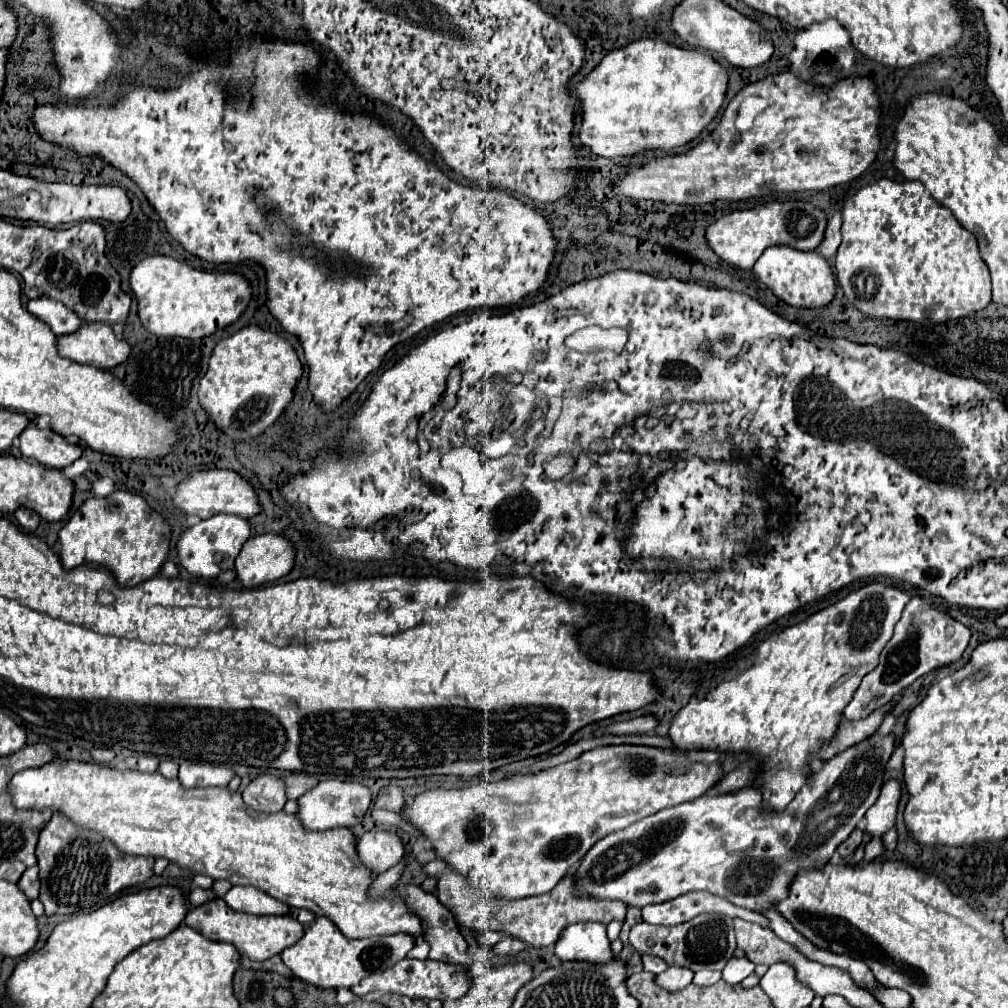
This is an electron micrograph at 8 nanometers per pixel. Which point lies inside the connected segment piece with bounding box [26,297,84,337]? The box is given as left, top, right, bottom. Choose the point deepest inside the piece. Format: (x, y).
(63, 322)

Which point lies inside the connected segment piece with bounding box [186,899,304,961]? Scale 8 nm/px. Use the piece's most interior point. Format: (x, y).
(259, 938)

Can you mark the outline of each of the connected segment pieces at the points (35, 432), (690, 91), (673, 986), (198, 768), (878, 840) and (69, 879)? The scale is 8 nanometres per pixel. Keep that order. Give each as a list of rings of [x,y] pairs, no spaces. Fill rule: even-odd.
[[[34,425],[22,431],[20,451],[22,455],[54,469],[64,469],[82,455],[82,449],[78,445],[68,443],[64,437],[56,435],[50,429],[38,429]]]
[[[640,39],[640,41],[632,41],[628,43],[626,47],[622,49],[616,49],[616,51],[610,51],[602,61],[600,65],[586,77],[582,79],[582,83],[578,83],[576,87],[576,93],[578,93],[578,99],[582,103],[582,127],[580,127],[580,141],[592,149],[592,153],[600,155],[600,157],[606,157],[610,161],[614,161],[616,165],[622,165],[622,167],[630,167],[632,165],[632,159],[640,153],[640,151],[646,151],[646,149],[652,149],[652,151],[670,151],[674,147],[680,147],[680,145],[686,145],[690,141],[694,141],[706,127],[708,123],[718,115],[722,103],[724,103],[724,97],[726,97],[726,89],[728,89],[728,71],[726,67],[722,67],[714,57],[710,57],[708,53],[704,51],[696,51],[696,49],[680,49],[680,47],[674,47],[662,39]]]
[[[668,967],[664,973],[656,975],[656,983],[660,987],[664,987],[666,991],[680,991],[692,983],[692,977],[694,977],[694,973],[686,968]]]
[[[182,763],[178,777],[184,787],[226,787],[234,777],[234,771],[224,765]]]
[[[872,837],[872,841],[866,845],[866,861],[876,859],[882,853],[884,845],[882,845],[882,837]]]
[[[58,811],[40,831],[36,857],[42,881],[40,901],[44,903],[46,915],[74,915],[94,911],[116,897],[120,891],[144,883],[154,875],[154,857],[124,855],[110,839],[106,839],[104,845],[104,837],[100,833],[74,825]]]

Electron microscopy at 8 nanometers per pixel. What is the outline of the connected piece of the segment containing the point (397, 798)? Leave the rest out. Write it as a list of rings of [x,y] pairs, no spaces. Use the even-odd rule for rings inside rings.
[[[390,785],[386,789],[380,791],[380,795],[376,797],[376,809],[388,809],[388,811],[394,811],[394,813],[402,813],[406,809],[406,799],[404,799],[404,793],[400,787],[396,785]]]

